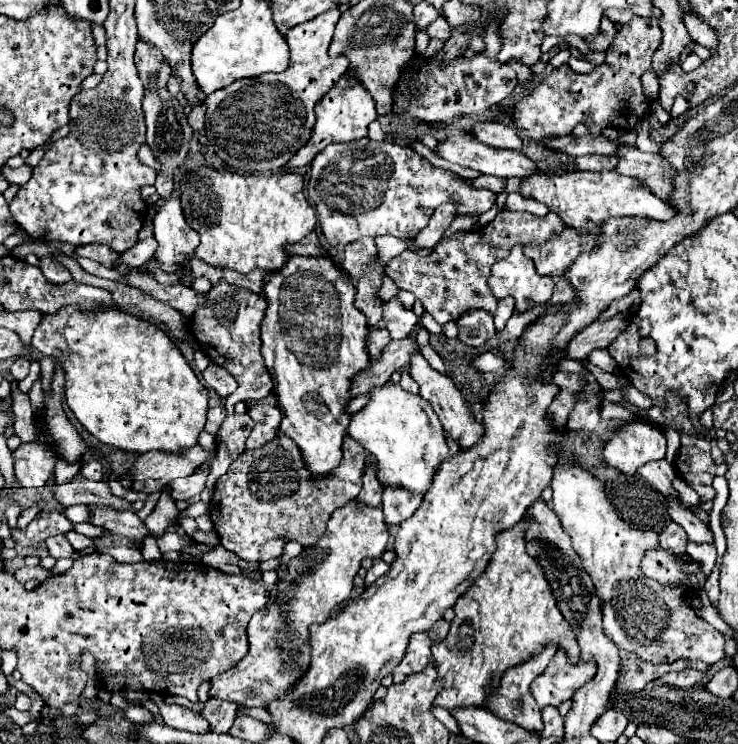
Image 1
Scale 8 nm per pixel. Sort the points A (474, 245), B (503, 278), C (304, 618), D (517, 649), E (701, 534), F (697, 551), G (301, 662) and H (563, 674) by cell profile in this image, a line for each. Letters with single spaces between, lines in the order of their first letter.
A
B
C G
D
E
F
H

